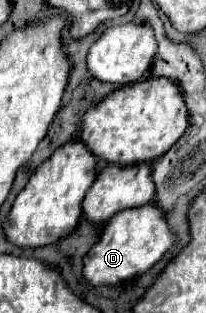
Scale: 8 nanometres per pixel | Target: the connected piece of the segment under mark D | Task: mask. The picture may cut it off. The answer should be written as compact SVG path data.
M156 203L124 209L108 221L100 235L100 241L90 249L90 255L84 259L84 277L92 285L124 283L154 267L174 245L176 235L170 229L164 211L160 211Z

